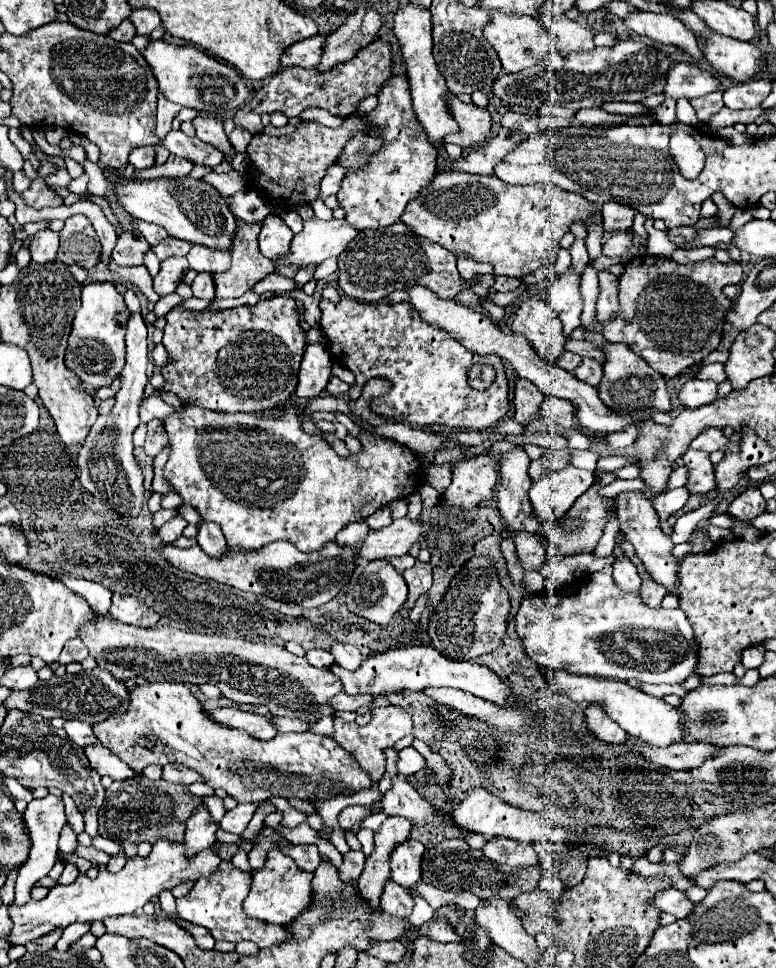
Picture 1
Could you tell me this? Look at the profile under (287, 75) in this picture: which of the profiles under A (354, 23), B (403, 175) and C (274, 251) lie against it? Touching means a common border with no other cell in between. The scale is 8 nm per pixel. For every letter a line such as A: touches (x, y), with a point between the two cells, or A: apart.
A: touches (345, 61)
B: touches (384, 84)
C: apart

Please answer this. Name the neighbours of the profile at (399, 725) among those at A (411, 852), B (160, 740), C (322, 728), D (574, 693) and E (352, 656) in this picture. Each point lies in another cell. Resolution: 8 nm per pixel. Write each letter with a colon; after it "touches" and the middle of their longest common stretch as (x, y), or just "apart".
A: apart
B: touches (354, 759)
C: touches (332, 727)
D: apart
E: apart

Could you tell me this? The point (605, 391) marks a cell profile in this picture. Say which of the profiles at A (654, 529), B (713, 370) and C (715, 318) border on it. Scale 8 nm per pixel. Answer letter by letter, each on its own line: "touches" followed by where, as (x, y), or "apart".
A: apart
B: apart
C: touches (640, 357)

